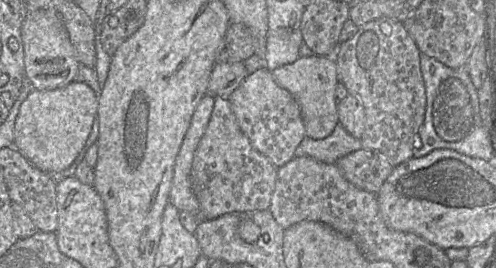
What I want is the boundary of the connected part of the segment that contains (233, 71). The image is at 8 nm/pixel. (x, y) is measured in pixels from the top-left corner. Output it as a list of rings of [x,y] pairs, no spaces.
[[[243,62],[216,64],[209,79],[208,93],[215,97],[229,98],[247,75]]]

